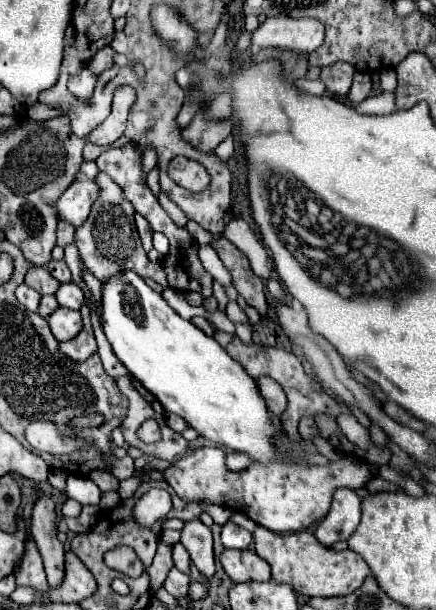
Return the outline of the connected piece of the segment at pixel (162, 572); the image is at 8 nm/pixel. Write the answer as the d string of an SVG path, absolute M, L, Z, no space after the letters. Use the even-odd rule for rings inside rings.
M161 542L157 544L157 554L153 558L153 564L147 568L149 576L151 576L151 590L155 592L157 588L163 586L169 570L173 568L173 558L171 558L171 546Z

